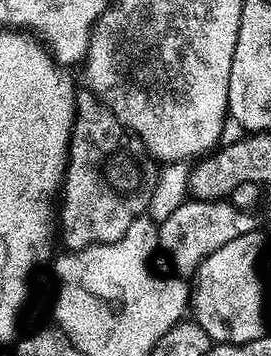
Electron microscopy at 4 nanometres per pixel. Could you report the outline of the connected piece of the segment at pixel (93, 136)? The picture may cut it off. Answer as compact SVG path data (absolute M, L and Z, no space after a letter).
M89 90L79 91L74 98L74 129L60 193L61 243L73 250L120 239L135 218L147 215L159 169L107 104L101 104Z

